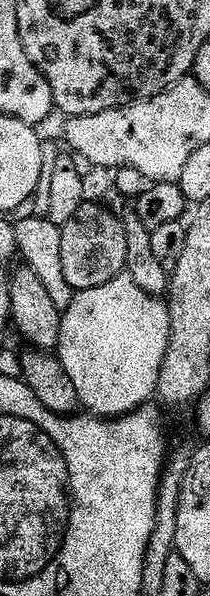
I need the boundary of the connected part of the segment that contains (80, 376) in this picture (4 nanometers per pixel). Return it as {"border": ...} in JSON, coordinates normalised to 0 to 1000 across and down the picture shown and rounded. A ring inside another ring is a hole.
{"border":[[[600,460],[505,473],[505,480],[362,490],[333,513],[286,532],[276,599],[371,654],[386,680],[433,696],[481,701],[605,698],[681,685],[743,664],[743,649],[800,592],[810,527],[776,502],[695,493]]]}

